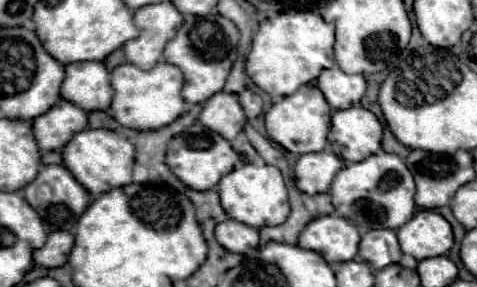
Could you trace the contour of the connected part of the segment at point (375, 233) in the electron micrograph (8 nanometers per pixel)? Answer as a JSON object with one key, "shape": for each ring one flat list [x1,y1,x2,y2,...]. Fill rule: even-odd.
{"shape":[[372,229,360,241,358,257,372,265,372,269,382,269,390,263,402,259,402,251,396,239,396,233,390,229]]}

